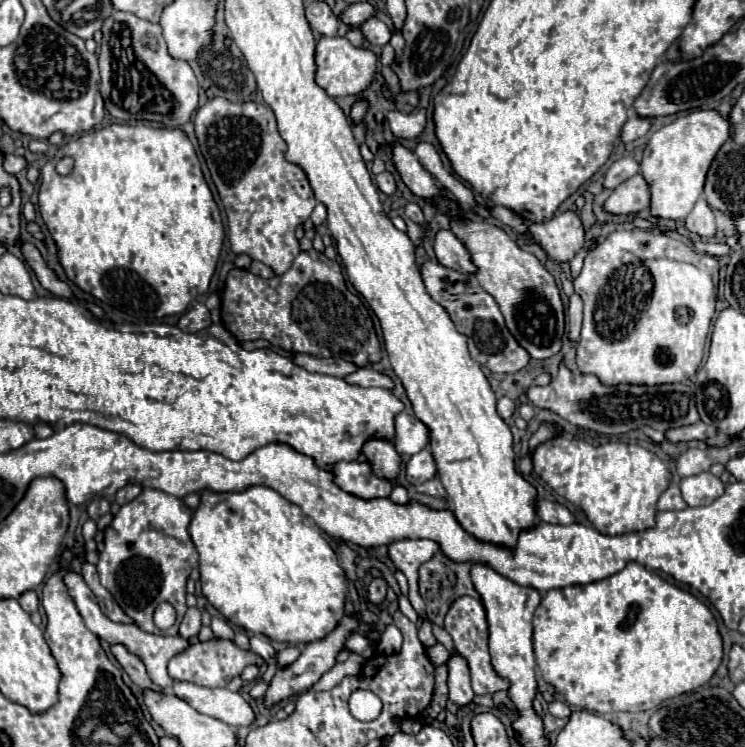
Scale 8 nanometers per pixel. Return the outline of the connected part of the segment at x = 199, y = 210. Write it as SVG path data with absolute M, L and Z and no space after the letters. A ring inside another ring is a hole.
M110 124L106 128L86 132L80 138L64 144L58 150L58 154L44 164L44 168L40 170L40 176L42 176L40 194L38 194L40 214L42 214L58 250L60 250L60 264L64 266L66 276L78 288L82 288L84 292L90 292L94 298L98 298L98 300L102 300L114 308L118 308L120 312L130 316L132 322L136 322L136 324L160 320L164 316L172 316L172 314L182 314L200 294L204 294L208 290L212 274L216 270L220 250L222 250L222 242L224 242L224 224L222 224L220 210L214 202L214 196L212 196L204 176L202 176L196 150L194 150L192 142L188 140L188 136L180 128L170 128L170 130L168 128L144 128L144 130L140 130L140 126ZM62 156L70 156L74 160L74 170L68 176L62 176L56 172L56 162Z

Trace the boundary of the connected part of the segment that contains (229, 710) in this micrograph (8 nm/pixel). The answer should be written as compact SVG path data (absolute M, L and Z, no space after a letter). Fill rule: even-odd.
M174 680L172 692L194 710L230 726L250 726L254 722L254 712L248 702L238 692L230 692L228 688L204 688L192 682Z

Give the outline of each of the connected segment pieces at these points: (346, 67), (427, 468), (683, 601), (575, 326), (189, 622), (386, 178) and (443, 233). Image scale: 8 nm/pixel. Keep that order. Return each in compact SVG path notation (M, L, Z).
M322 36L316 44L316 84L320 88L324 88L324 92L332 98L360 94L362 90L366 90L370 86L370 82L376 74L376 62L378 62L378 58L370 50L356 48L346 38Z
M426 448L418 454L414 454L406 464L406 480L414 486L434 478L434 474L436 474L436 462L434 462L430 450L426 450Z
M630 562L624 570L612 574L612 576L608 576L604 580L592 582L592 584L550 590L542 598L538 610L534 612L532 624L534 627L532 635L534 656L537 668L540 668L540 672L542 672L542 678L546 682L550 682L566 698L568 704L574 704L578 708L584 708L584 710L590 710L590 712L598 712L598 714L606 714L606 712L614 712L614 710L626 710L626 712L650 710L650 708L658 706L660 702L668 700L668 698L674 698L674 696L680 696L680 694L686 694L686 692L694 692L714 676L714 672L720 666L722 656L724 656L722 636L718 632L718 622L716 622L714 614L710 612L710 608L702 600L692 596L690 592L686 592L686 590L662 580L652 570L642 568L642 564L638 564L638 562Z
M574 294L570 298L570 332L568 332L568 340L578 340L580 338L580 326L582 326L582 300L578 294Z
M188 608L182 624L180 624L180 636L186 638L186 640L194 640L198 636L202 628L202 622L200 622L200 610L198 608Z
M390 172L378 174L378 176L376 176L376 184L378 184L378 188L380 188L384 194L388 194L388 196L396 192L396 180L394 180L394 176L392 176Z
M440 230L434 238L434 252L442 266L452 268L456 272L474 274L476 266L470 262L470 254L464 248L462 240L458 240L450 230Z

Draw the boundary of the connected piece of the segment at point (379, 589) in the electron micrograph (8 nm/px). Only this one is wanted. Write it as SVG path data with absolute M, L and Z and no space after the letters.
M374 578L368 588L368 600L378 606L386 598L386 588L388 588L388 584L384 578Z

